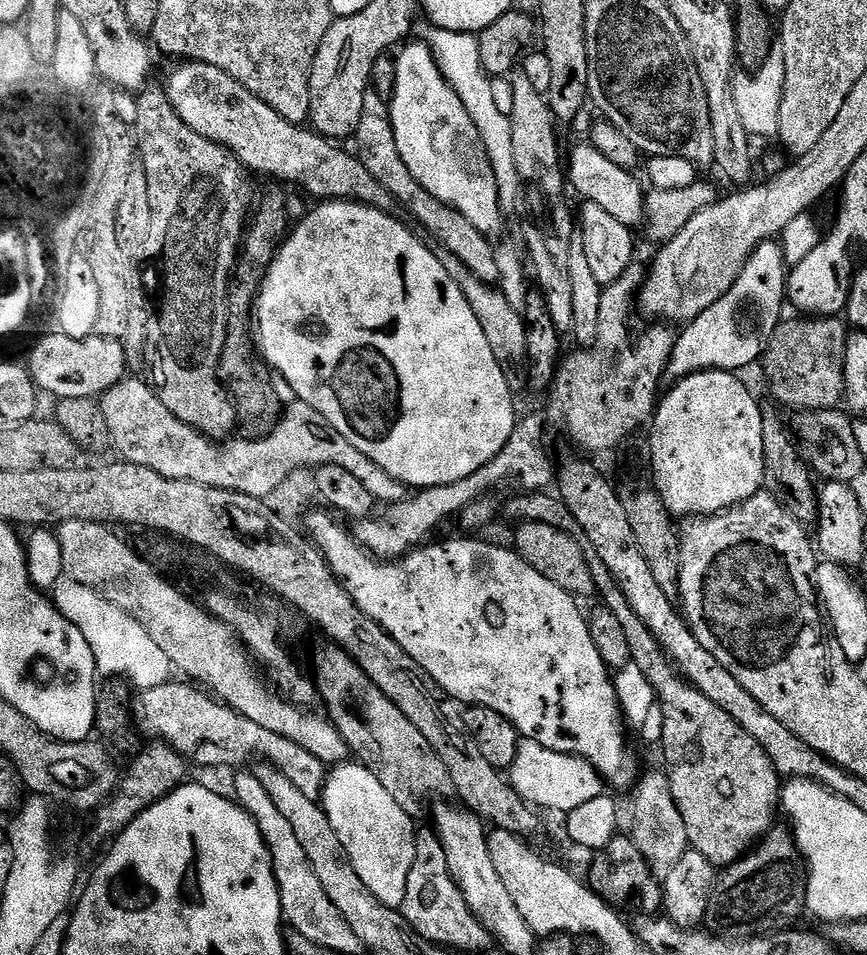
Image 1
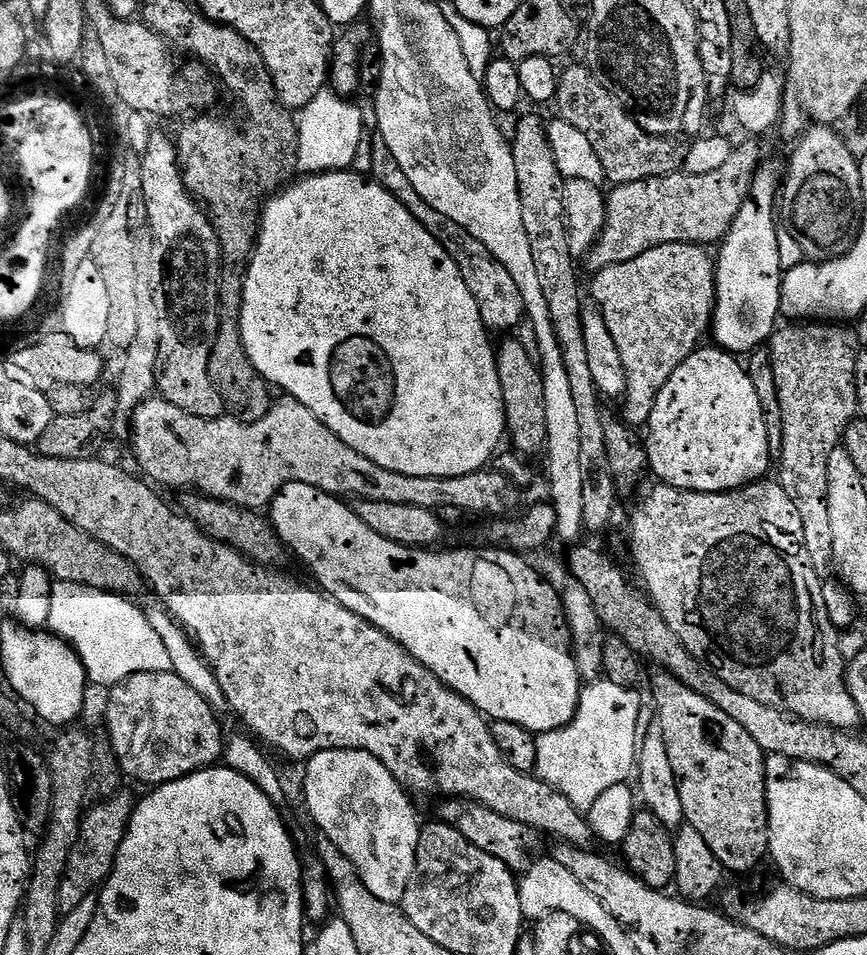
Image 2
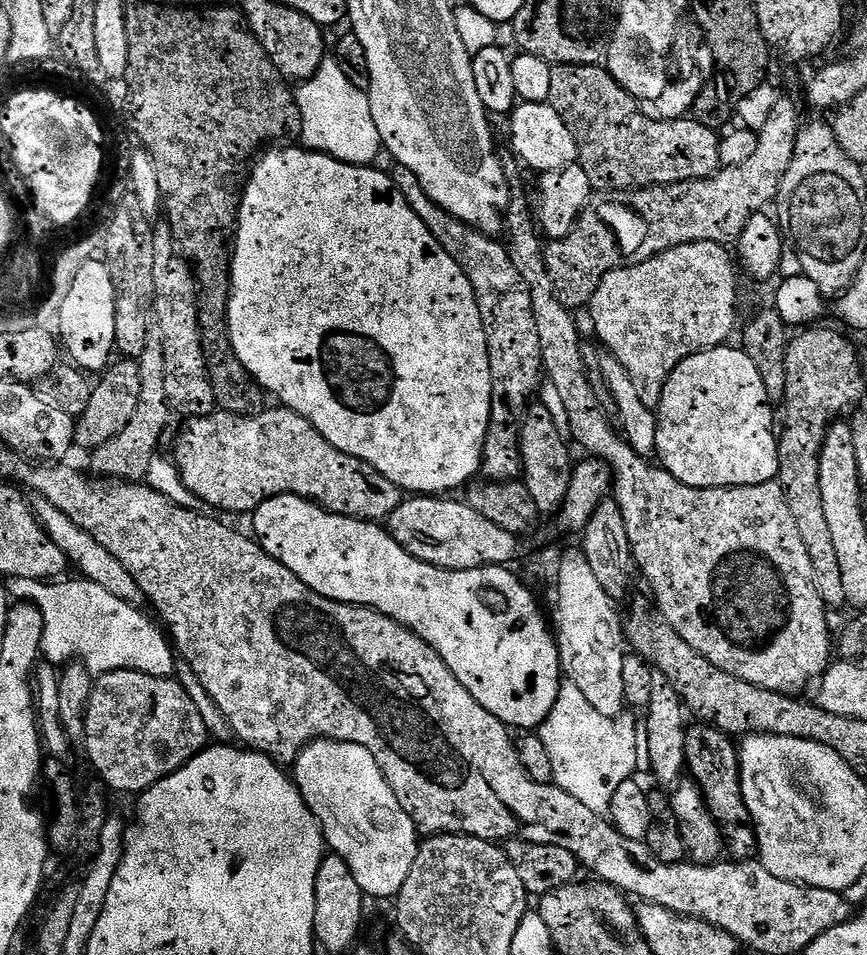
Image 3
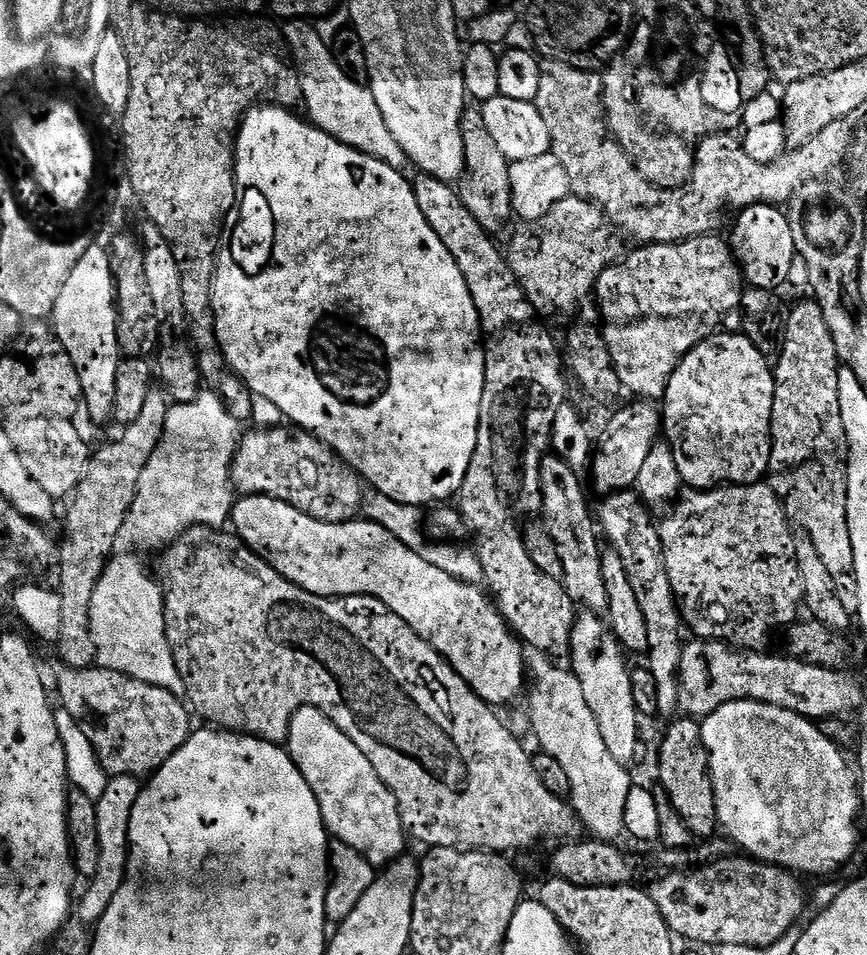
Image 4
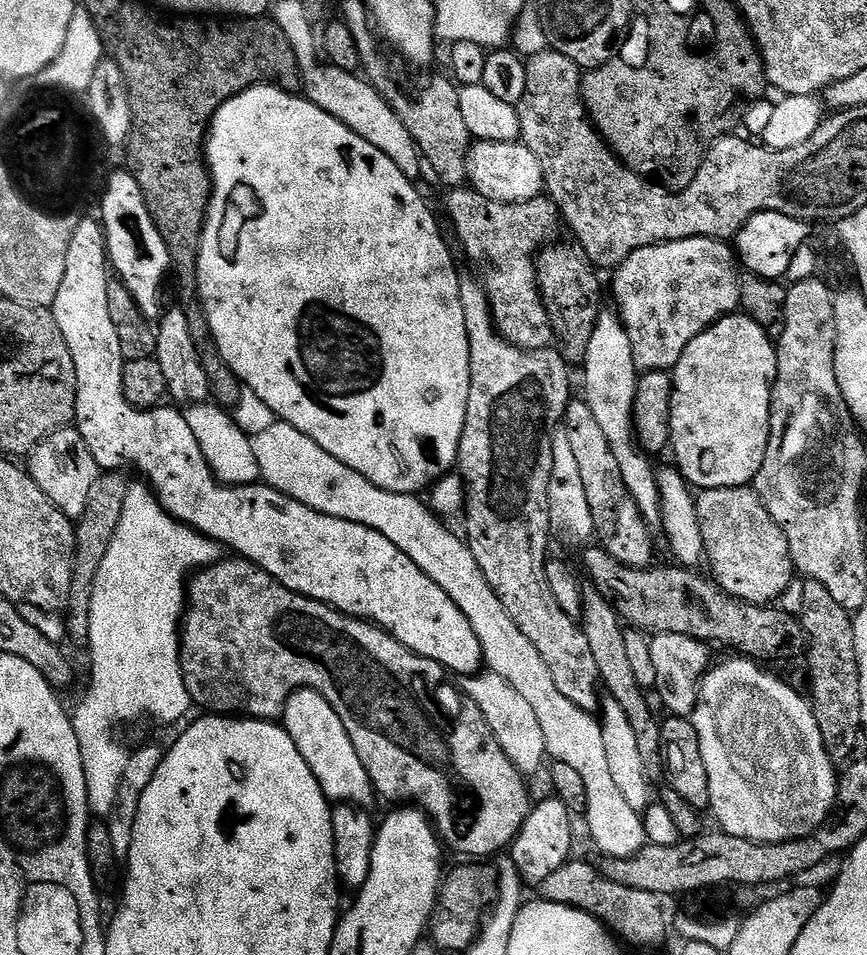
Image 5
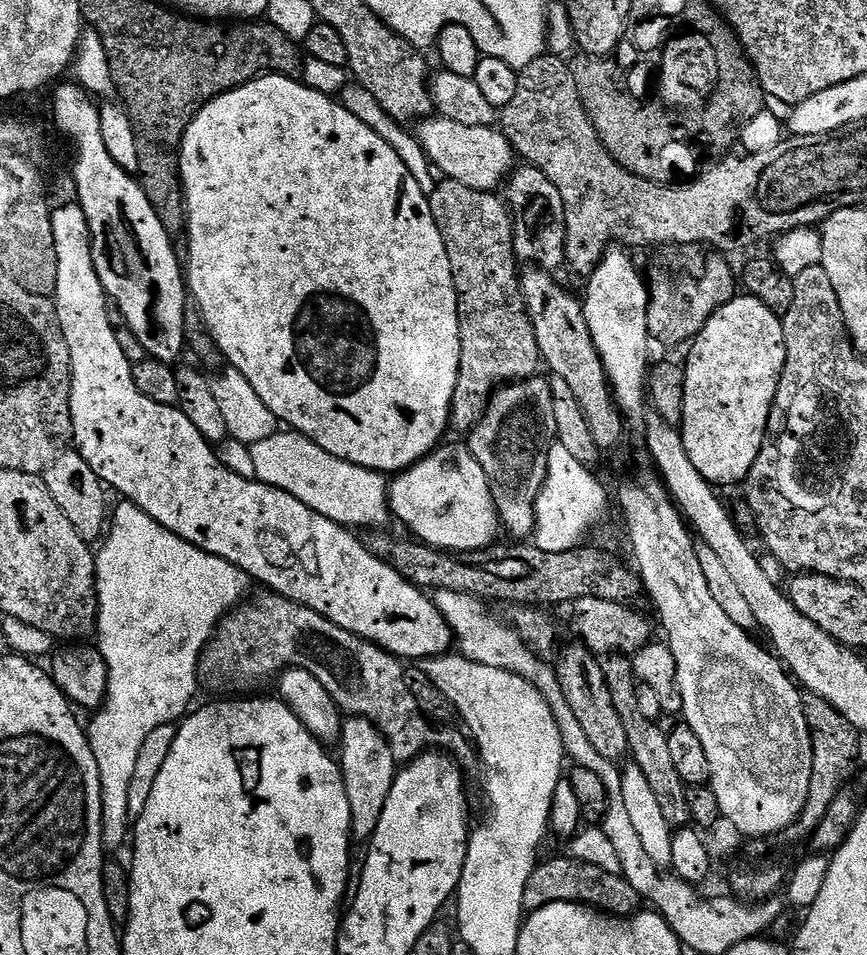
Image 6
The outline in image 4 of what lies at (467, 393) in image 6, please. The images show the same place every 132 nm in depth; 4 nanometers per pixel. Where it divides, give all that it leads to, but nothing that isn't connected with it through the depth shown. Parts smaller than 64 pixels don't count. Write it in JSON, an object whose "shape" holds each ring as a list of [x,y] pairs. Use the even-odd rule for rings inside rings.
{"shape":[[[569,194],[562,198],[562,202],[558,202],[558,206],[550,210],[550,214],[542,214],[542,218],[520,222],[517,225],[508,240],[508,248],[506,244],[506,255],[510,270],[524,287],[524,292],[532,304],[533,313],[545,321],[571,321],[580,311],[581,305],[595,293],[600,275],[610,265],[617,263],[621,255],[619,246],[612,244],[613,225],[599,204],[585,200],[579,194]]]}

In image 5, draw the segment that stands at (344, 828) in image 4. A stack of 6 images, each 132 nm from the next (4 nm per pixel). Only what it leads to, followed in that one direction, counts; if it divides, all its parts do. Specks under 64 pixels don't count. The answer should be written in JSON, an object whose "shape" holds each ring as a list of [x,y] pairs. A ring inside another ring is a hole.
{"shape":[[[298,688],[289,696],[282,726],[294,738],[294,746],[298,746],[298,754],[306,758],[314,778],[318,778],[318,786],[322,786],[324,795],[332,802],[343,802],[353,806],[368,806],[374,800],[372,780],[368,776],[362,758],[358,758],[358,750],[354,742],[350,742],[350,734],[346,734],[346,726],[342,726],[342,718],[312,688]]]}

